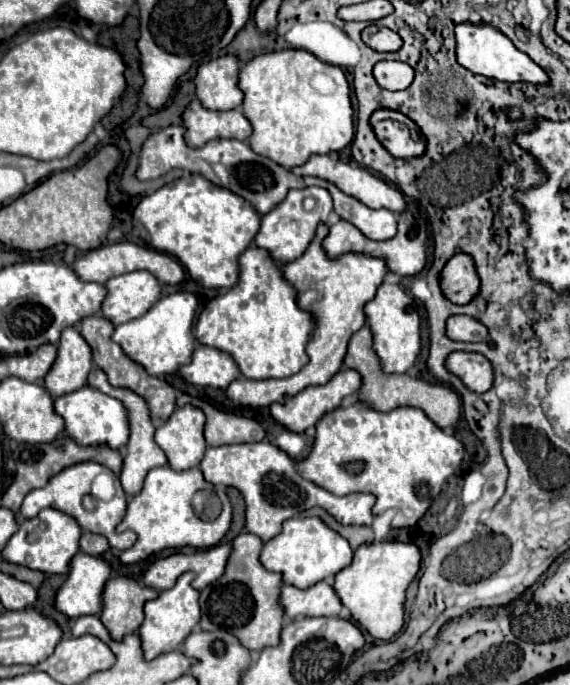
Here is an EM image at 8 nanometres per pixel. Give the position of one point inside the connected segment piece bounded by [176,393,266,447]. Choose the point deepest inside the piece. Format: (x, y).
(221, 427)

